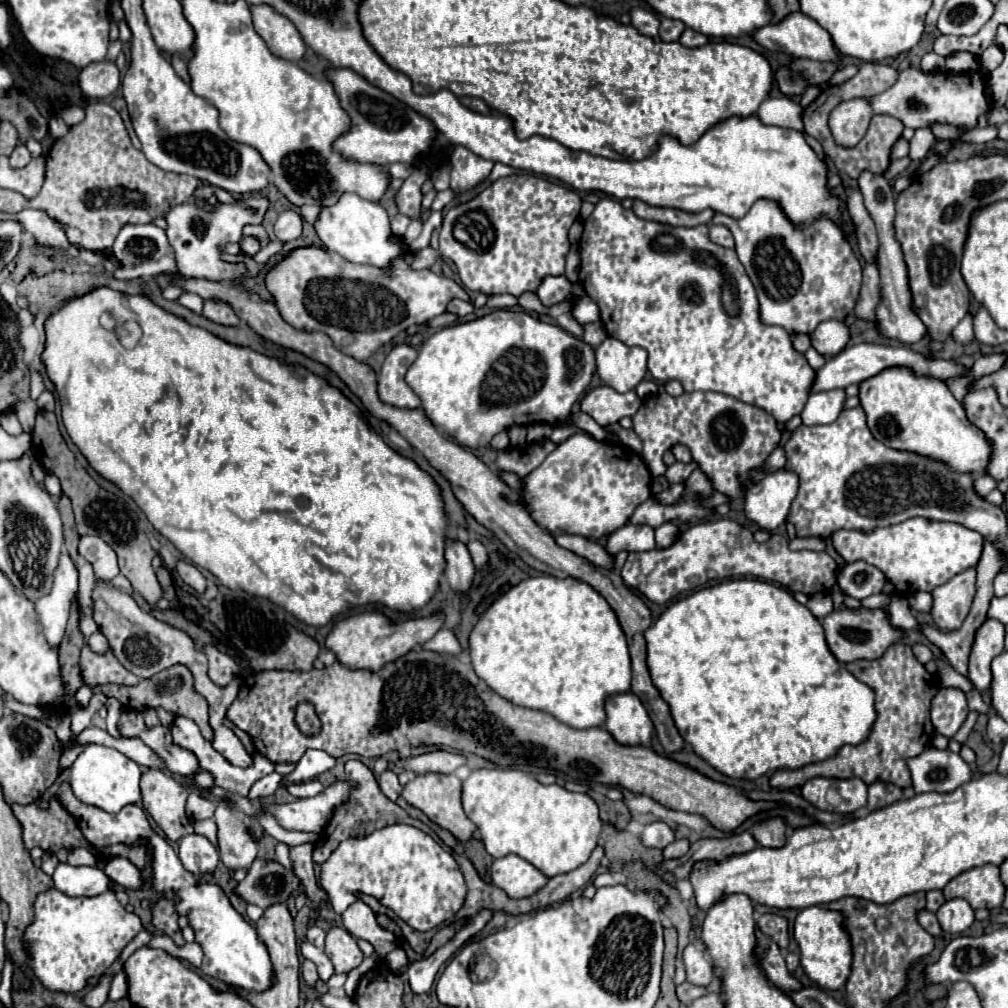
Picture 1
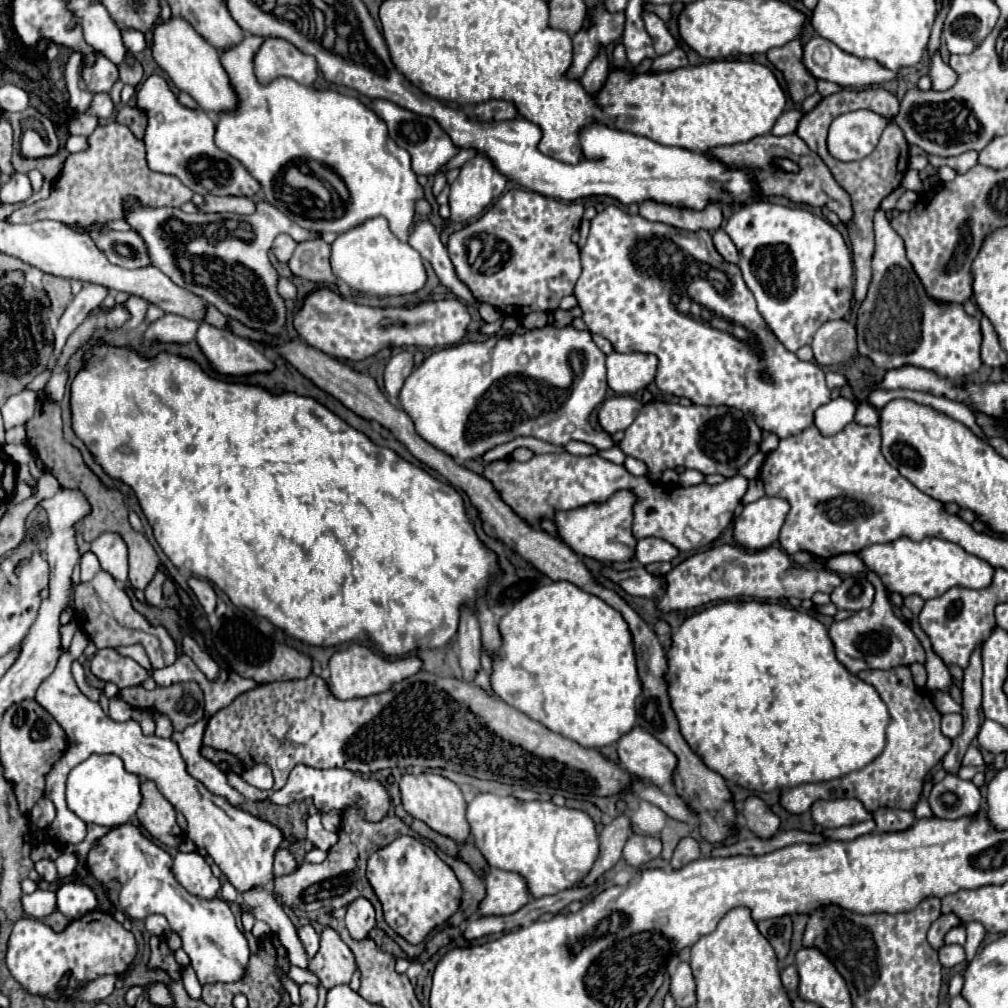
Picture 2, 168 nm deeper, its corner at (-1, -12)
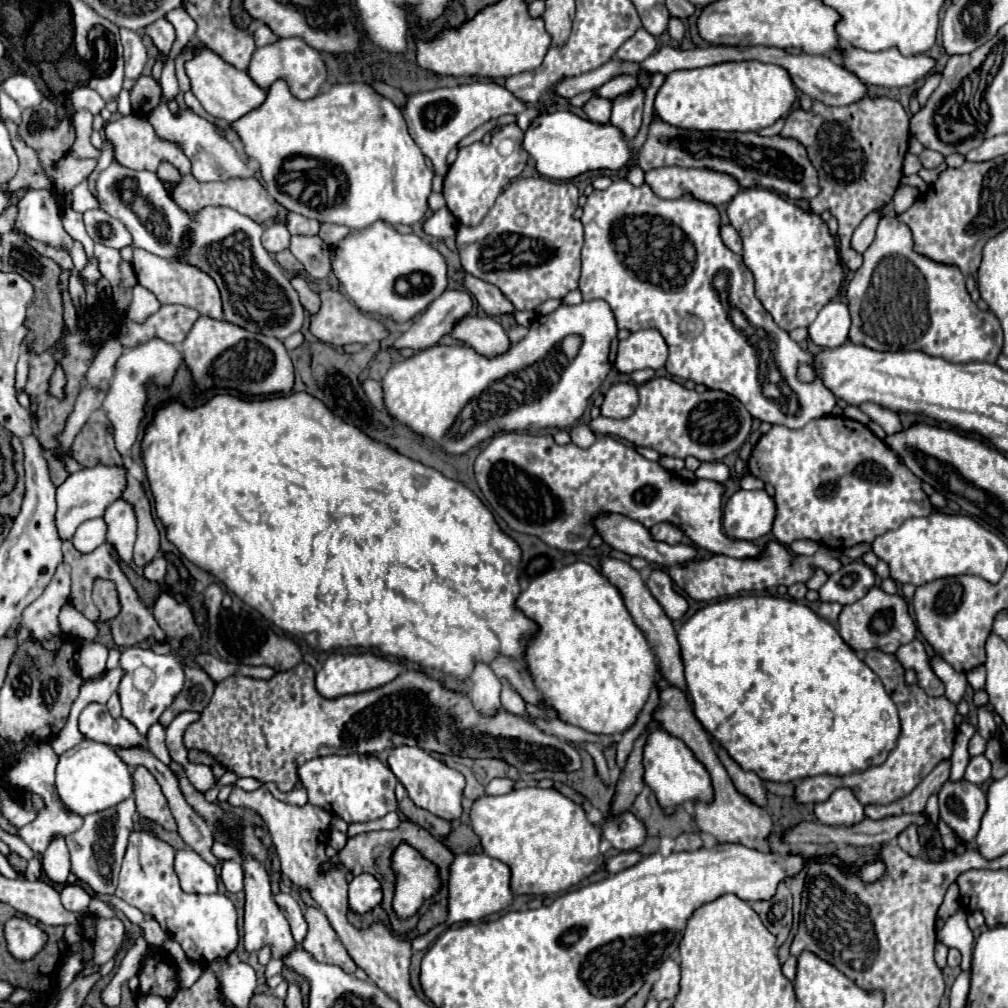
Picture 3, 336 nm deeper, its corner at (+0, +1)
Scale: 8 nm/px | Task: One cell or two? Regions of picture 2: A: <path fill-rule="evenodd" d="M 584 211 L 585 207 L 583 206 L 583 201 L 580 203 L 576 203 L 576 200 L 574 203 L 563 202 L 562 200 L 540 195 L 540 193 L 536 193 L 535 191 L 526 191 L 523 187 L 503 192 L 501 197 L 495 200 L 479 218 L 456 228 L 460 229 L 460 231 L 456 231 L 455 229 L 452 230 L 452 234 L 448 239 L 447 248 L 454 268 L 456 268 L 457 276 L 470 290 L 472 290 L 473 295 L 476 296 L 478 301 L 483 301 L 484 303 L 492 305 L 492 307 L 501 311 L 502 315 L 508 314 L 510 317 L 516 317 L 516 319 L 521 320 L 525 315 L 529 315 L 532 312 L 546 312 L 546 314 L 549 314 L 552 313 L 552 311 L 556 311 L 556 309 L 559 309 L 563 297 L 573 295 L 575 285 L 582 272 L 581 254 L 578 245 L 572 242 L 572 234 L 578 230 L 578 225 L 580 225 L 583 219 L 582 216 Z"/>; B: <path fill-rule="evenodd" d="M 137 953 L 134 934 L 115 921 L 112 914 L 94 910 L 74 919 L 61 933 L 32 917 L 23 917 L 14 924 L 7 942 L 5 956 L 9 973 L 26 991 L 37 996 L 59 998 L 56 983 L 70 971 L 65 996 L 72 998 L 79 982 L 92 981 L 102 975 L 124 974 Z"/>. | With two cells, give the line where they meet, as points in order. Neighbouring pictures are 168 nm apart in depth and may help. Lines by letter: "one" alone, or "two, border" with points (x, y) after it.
A: one
B: one

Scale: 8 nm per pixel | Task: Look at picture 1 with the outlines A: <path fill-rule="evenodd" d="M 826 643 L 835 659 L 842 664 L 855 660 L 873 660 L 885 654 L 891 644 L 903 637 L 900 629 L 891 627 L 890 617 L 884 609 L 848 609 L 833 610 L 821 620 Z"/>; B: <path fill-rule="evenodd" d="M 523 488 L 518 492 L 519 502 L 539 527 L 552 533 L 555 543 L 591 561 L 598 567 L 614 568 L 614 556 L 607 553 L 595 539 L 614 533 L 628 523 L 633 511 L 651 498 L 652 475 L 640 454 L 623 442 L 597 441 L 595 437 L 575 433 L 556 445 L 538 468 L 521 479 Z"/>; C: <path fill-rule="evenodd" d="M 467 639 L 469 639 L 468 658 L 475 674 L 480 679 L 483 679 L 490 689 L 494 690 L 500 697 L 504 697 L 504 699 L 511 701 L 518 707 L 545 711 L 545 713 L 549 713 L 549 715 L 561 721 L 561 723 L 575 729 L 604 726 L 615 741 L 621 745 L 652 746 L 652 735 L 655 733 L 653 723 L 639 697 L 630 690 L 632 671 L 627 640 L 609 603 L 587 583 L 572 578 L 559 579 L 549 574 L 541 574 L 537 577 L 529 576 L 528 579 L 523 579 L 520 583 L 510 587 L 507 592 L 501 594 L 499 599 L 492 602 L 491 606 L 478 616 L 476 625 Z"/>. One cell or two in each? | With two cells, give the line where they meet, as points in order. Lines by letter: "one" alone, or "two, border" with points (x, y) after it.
A: one
B: two, border (552, 534), (564, 532), (581, 534), (593, 540)
C: two, border (629, 690), (611, 693), (604, 699), (604, 725)

